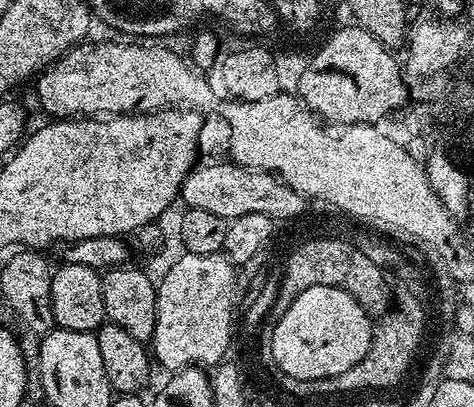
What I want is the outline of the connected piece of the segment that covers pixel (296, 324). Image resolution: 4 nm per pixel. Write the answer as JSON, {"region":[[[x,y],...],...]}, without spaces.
{"region":[[[313,286],[309,290],[298,293],[295,300],[279,316],[275,329],[271,332],[271,348],[269,354],[276,359],[276,365],[284,372],[295,373],[295,375],[306,378],[309,382],[322,382],[331,379],[332,376],[345,374],[371,348],[371,333],[373,331],[372,317],[367,317],[368,309],[357,303],[352,296],[340,288],[329,286]]]}

